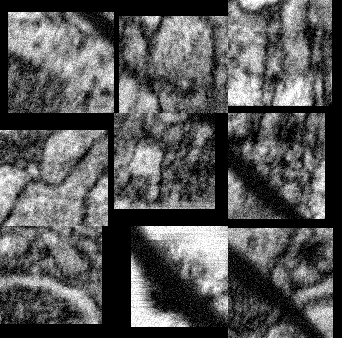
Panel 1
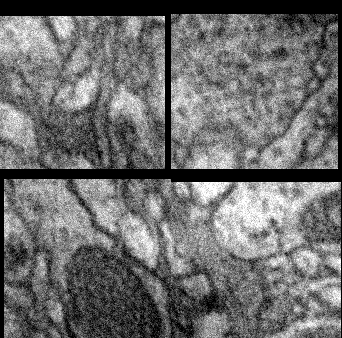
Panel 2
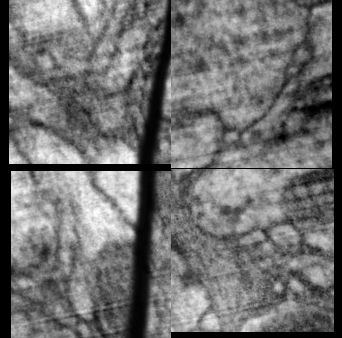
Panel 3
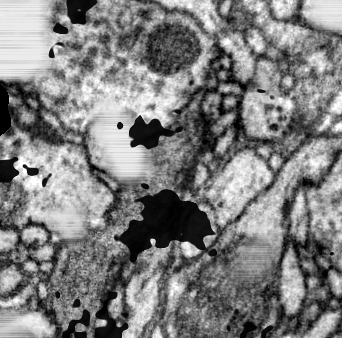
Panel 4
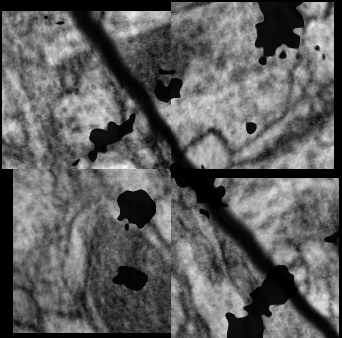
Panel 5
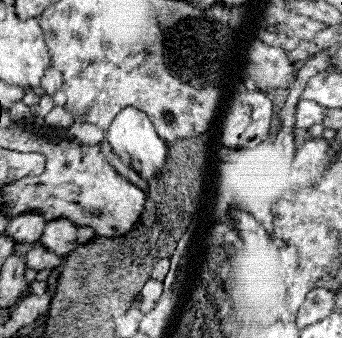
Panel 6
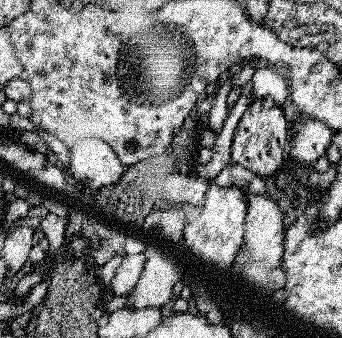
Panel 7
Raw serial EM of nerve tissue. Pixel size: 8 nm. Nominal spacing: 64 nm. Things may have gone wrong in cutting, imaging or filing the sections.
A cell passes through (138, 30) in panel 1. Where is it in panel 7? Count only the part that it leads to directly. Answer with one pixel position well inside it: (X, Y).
(258, 142)

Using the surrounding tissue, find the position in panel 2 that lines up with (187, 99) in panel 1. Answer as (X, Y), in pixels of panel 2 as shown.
(28, 91)

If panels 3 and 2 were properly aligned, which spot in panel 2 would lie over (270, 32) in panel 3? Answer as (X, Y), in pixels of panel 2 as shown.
(287, 48)

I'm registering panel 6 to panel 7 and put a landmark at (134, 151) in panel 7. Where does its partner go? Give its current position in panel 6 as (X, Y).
(170, 125)

